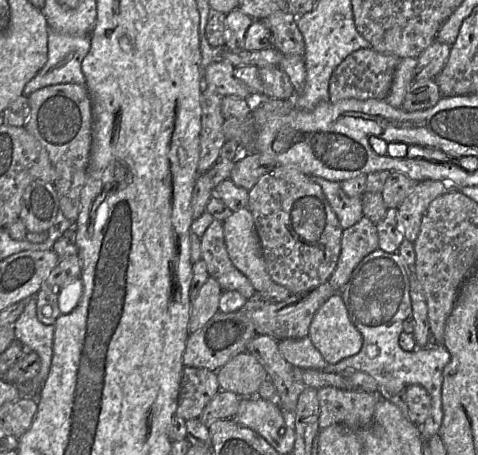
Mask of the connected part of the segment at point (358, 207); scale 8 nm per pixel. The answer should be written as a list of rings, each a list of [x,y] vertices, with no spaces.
[[[311,177],[319,184],[336,213],[343,229],[356,224],[362,217],[362,197],[350,197],[342,189],[339,182],[322,177]]]

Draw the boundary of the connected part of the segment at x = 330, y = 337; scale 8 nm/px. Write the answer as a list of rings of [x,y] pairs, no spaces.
[[[340,293],[328,298],[315,313],[309,338],[328,364],[357,354],[363,336],[352,323]]]

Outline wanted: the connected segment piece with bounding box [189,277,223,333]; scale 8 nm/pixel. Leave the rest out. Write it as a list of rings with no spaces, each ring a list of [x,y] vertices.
[[[213,277],[206,280],[196,298],[192,300],[189,333],[201,329],[219,311],[222,291]]]

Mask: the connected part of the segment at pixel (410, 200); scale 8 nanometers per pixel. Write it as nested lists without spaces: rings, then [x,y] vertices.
[[[441,181],[417,182],[412,191],[397,207],[399,223],[405,238],[414,243],[420,232],[423,215],[430,203],[439,196],[459,189],[454,184]]]

